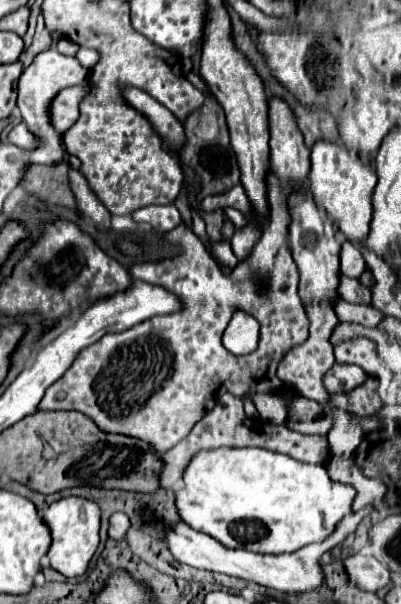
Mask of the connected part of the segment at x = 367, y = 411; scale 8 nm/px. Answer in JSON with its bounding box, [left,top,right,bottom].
[333,378,381,416]

